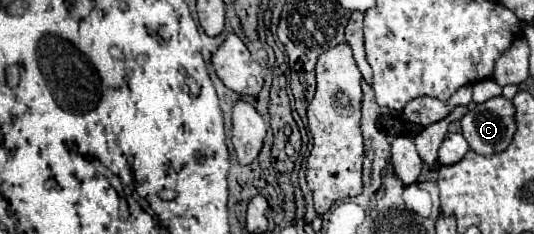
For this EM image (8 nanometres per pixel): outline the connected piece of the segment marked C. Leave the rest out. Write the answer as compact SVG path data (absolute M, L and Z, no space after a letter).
M503 96L475 104L463 118L461 130L469 146L483 156L491 156L509 146L515 134L513 104Z

